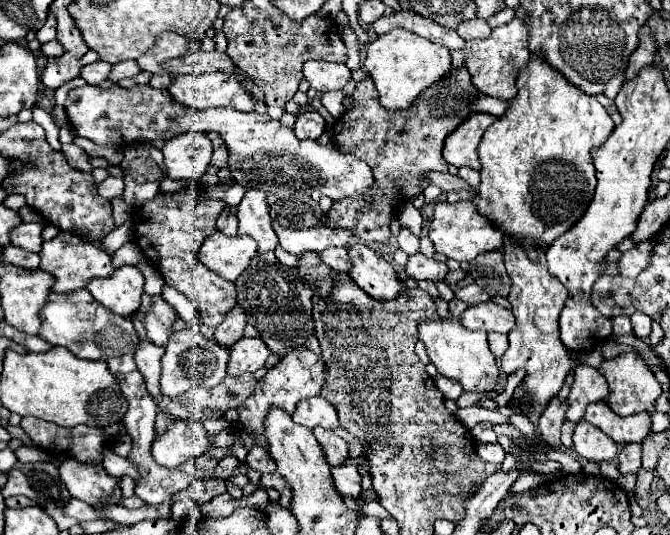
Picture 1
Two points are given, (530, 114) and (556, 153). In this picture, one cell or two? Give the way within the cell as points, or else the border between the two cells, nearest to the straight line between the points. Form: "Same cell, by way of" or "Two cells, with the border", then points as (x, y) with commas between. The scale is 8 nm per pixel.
Same cell, by way of (537, 128), (550, 140)

